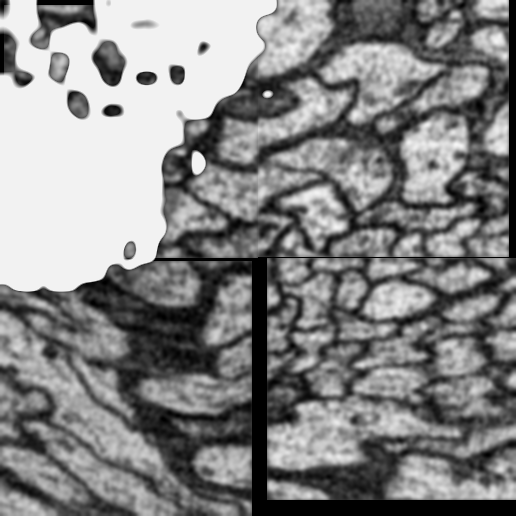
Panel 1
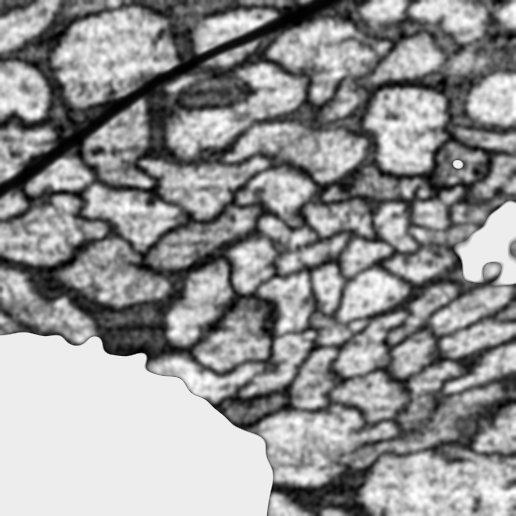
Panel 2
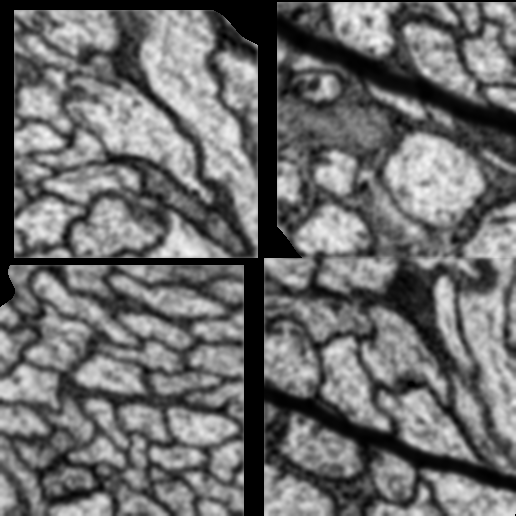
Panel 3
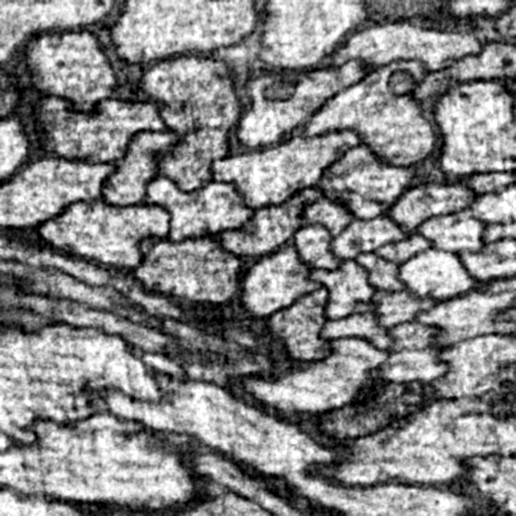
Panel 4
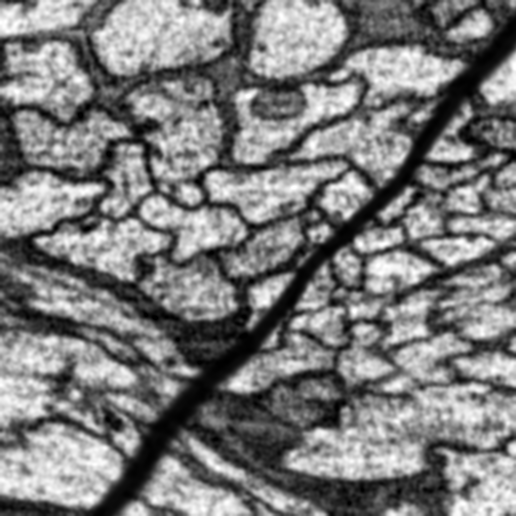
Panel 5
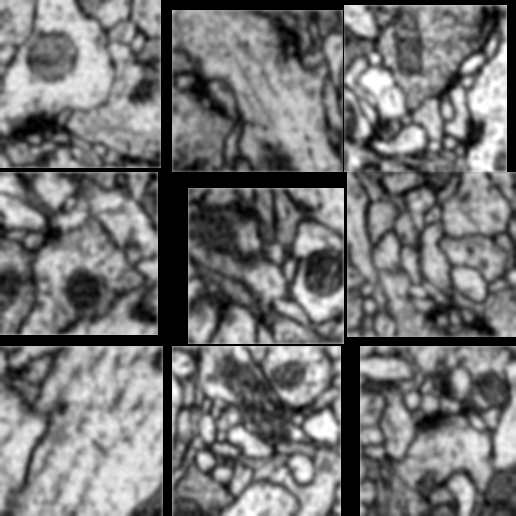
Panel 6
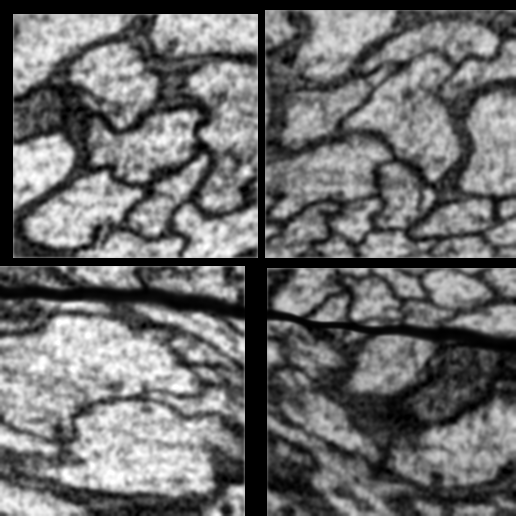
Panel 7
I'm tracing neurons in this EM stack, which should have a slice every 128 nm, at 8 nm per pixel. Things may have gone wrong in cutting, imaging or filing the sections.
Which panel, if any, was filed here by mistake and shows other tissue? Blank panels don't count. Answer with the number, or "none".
6

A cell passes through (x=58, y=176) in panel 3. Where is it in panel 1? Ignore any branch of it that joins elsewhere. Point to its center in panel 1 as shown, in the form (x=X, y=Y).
(x=312, y=343)

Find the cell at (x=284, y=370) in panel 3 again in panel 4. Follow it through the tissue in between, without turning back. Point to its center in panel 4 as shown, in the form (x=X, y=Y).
(x=270, y=176)

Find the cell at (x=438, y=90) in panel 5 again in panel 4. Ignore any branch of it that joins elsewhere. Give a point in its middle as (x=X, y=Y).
(x=379, y=45)

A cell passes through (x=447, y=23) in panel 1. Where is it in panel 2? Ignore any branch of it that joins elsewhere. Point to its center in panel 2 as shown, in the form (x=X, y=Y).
(x=389, y=7)

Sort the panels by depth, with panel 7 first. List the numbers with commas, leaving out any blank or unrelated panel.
7, 4, 5, 1, 2, 3

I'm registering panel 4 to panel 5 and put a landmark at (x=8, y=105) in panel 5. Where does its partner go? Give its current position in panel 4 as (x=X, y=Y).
(x=3, y=101)

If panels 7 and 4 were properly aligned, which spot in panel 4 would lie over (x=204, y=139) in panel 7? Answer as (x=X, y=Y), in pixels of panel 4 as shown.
(x=192, y=118)

